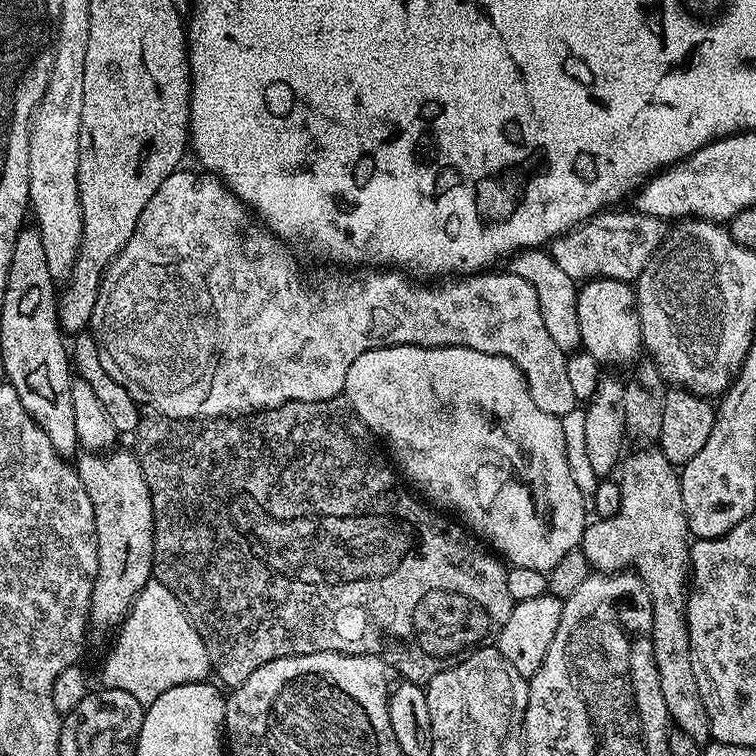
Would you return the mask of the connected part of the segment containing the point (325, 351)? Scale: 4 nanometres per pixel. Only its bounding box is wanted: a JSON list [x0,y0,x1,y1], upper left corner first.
[90,171,578,417]

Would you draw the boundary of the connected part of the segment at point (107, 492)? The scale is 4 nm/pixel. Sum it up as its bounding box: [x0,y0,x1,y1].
[74,451,153,628]

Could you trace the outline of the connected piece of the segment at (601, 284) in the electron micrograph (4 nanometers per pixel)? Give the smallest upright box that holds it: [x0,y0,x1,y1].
[578,280,642,365]

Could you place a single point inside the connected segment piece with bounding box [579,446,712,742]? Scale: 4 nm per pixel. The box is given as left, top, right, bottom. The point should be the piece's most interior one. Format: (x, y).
(649, 531)

